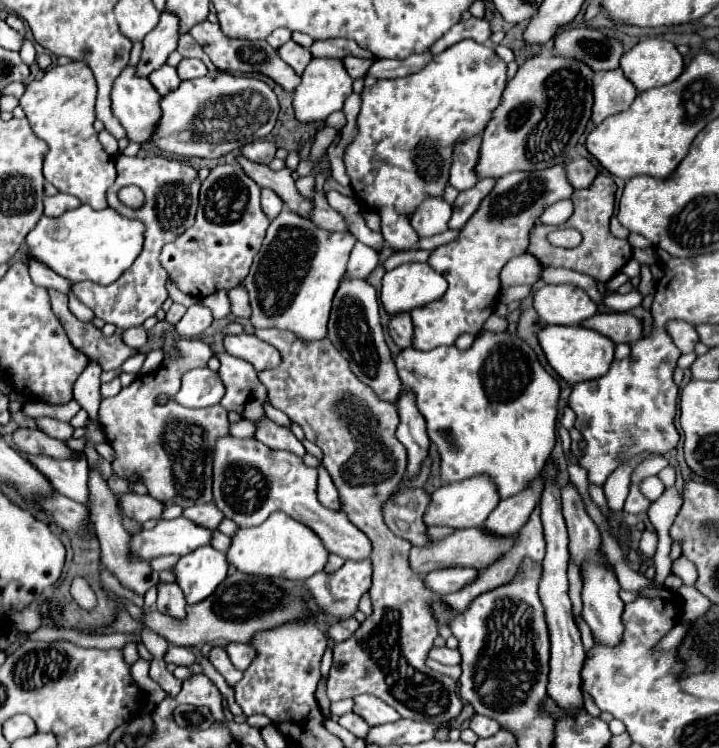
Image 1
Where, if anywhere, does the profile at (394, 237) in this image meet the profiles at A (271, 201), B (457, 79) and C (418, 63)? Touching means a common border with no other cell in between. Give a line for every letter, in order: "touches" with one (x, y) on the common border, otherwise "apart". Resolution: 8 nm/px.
A: apart
B: touches (394, 210)
C: apart

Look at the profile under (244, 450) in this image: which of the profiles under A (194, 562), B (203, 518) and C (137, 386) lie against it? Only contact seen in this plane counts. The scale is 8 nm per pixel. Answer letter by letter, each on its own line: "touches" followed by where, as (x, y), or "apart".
A: apart
B: touches (218, 508)
C: touches (212, 464)

